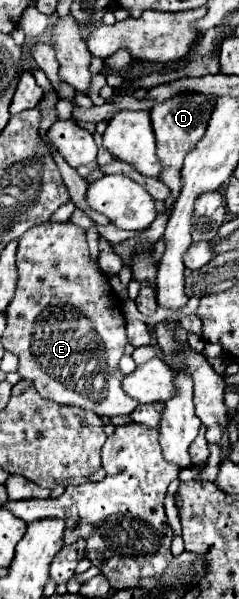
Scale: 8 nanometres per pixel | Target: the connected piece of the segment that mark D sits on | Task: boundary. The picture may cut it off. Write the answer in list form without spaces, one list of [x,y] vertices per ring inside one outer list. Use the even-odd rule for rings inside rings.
[[[196,91],[176,93],[176,95],[172,95],[170,99],[166,99],[162,103],[154,103],[154,107],[150,109],[152,127],[154,127],[154,133],[156,133],[156,149],[158,149],[158,157],[160,157],[162,165],[164,165],[160,181],[164,181],[172,191],[170,199],[166,201],[168,209],[172,207],[172,201],[180,193],[180,169],[182,169],[184,157],[202,139],[202,135],[206,133],[206,125],[210,121],[212,111],[214,111],[212,95],[196,93]]]

